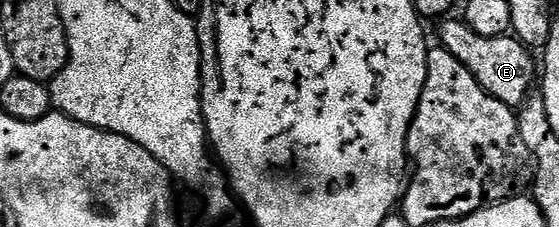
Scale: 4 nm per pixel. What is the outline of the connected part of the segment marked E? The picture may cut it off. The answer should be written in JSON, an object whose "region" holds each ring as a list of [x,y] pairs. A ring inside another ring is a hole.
{"region":[[[459,17],[444,18],[441,26],[438,42],[449,53],[453,53],[453,57],[457,57],[457,61],[461,61],[469,73],[477,77],[479,84],[490,95],[512,109],[518,109],[527,102],[532,94],[531,86],[537,83],[537,59],[531,56],[534,54],[526,43],[510,34],[486,39],[481,37],[481,33],[473,33],[470,25]]]}

